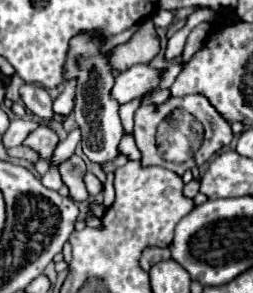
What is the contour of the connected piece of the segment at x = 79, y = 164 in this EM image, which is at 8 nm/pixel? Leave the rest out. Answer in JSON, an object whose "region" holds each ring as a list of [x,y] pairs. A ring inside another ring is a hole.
{"region":[[[72,155],[66,163],[58,165],[58,171],[62,175],[64,185],[68,185],[70,189],[70,197],[74,197],[76,201],[88,201],[88,191],[82,181],[86,173],[86,163],[78,155]]]}

